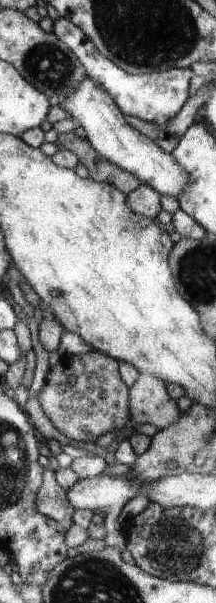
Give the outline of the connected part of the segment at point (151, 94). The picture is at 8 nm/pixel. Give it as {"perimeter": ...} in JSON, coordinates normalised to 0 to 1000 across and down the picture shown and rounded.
{"perimeter":[[[278,27],[278,32],[250,35],[241,53],[361,95],[403,126],[426,134],[444,134],[481,151],[500,151],[500,158],[519,159],[519,167],[546,174],[579,192],[634,194],[676,204],[713,204],[713,207],[759,207],[792,201],[787,194],[815,194],[833,181],[847,181],[843,174],[870,167],[880,131],[898,128],[898,119],[880,111],[801,111],[778,118],[611,123],[574,118],[569,113],[546,111],[495,93],[481,93],[426,71],[426,66],[407,65],[384,46],[352,45],[333,33]]]}

